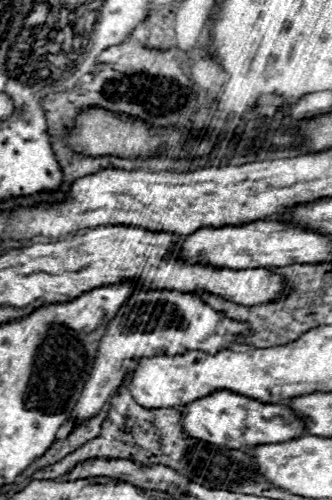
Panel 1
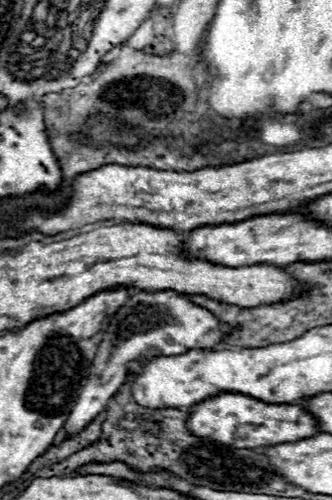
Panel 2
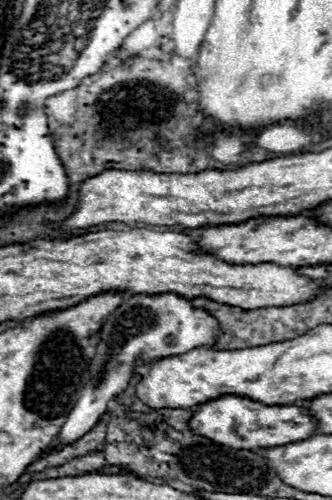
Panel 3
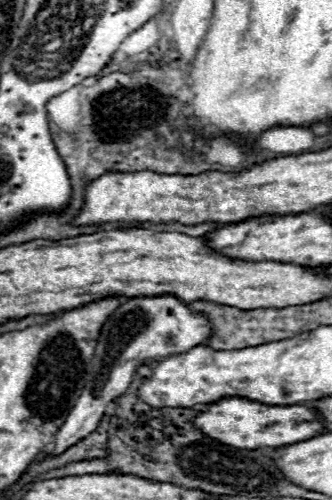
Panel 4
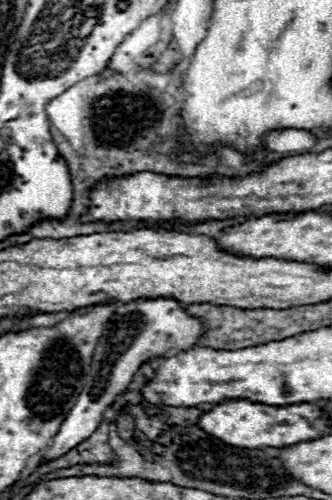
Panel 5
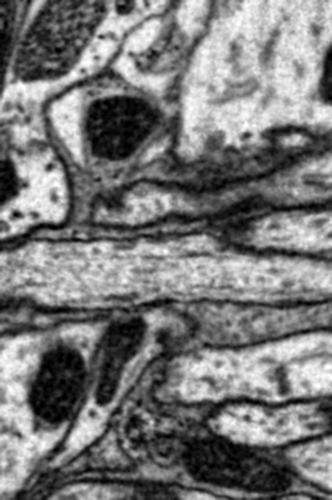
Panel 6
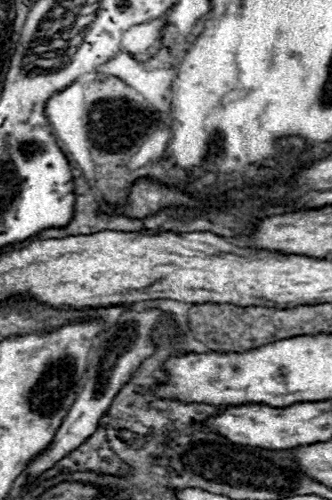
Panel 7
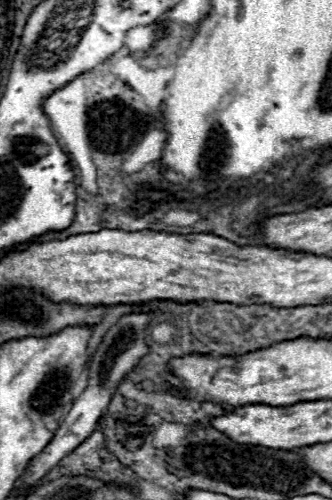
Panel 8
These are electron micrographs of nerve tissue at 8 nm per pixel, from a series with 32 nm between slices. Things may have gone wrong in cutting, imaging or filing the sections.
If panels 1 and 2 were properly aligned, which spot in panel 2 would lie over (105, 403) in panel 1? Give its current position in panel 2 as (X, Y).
(103, 404)

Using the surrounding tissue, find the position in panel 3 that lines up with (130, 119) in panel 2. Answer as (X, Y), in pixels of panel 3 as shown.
(128, 121)

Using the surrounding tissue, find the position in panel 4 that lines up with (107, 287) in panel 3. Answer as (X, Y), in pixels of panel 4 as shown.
(107, 287)

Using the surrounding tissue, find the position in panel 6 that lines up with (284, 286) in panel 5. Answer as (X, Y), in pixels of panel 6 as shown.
(285, 284)

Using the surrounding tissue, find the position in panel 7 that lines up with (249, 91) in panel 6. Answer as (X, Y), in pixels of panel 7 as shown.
(251, 93)

